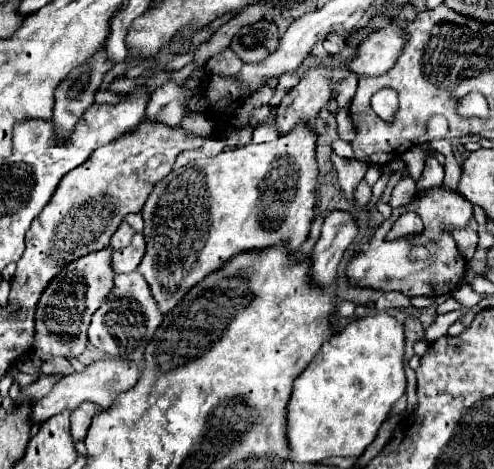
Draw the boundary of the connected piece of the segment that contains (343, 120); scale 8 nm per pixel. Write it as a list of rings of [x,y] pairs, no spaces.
[[[341,108],[337,112],[337,132],[339,132],[339,138],[351,142],[353,140],[353,124],[349,120],[349,110],[347,108]]]

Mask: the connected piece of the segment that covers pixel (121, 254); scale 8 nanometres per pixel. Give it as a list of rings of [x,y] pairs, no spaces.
[[[135,234],[131,244],[127,248],[121,248],[121,250],[113,252],[113,256],[111,256],[113,272],[121,274],[121,272],[133,272],[133,270],[137,270],[137,264],[141,262],[143,254],[145,254],[143,234]]]

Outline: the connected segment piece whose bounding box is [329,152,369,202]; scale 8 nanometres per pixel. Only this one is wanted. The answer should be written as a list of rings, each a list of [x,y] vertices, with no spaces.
[[[331,152],[329,154],[329,158],[331,158],[331,162],[333,162],[333,168],[335,168],[335,172],[337,172],[337,178],[339,178],[339,186],[341,186],[341,190],[343,190],[343,196],[351,202],[351,200],[355,200],[355,188],[357,188],[357,184],[363,180],[363,176],[365,176],[365,172],[367,172],[367,164],[361,164],[361,162],[357,162],[357,160],[353,160],[353,162],[347,162],[347,160],[343,160],[343,158],[339,158],[335,152]]]

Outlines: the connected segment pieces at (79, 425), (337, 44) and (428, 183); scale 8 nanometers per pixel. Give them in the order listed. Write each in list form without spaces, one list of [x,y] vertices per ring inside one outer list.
[[[81,404],[79,408],[73,410],[71,414],[71,436],[75,442],[83,440],[87,436],[87,430],[91,426],[93,416],[97,416],[101,412],[101,408],[97,408],[97,404]]]
[[[329,34],[329,36],[325,38],[323,46],[325,46],[325,50],[327,50],[329,54],[339,54],[339,52],[343,50],[343,46],[345,46],[345,38],[343,38],[341,34]]]
[[[427,156],[425,170],[423,170],[421,178],[417,180],[417,192],[437,188],[437,186],[441,186],[441,182],[443,182],[443,166],[433,156]]]

